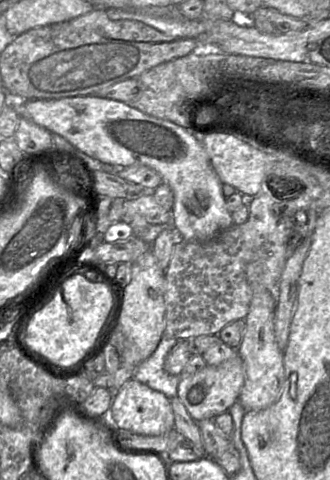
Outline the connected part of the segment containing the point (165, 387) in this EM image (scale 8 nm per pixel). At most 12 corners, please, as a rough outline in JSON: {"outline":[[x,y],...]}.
{"outline":[[164,335],[132,379],[177,397],[181,376],[164,362],[178,341]]}

